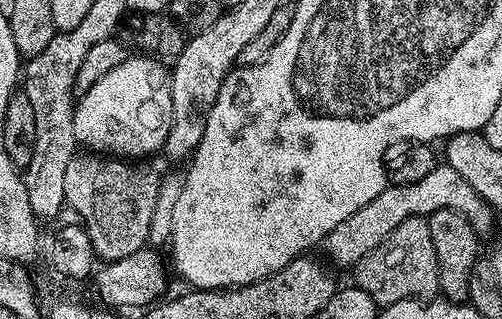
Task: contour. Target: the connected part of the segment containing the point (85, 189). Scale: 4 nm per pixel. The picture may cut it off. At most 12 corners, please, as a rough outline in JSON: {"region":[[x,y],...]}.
{"region":[[79,152],[66,205],[104,263],[148,245],[160,175]]}

